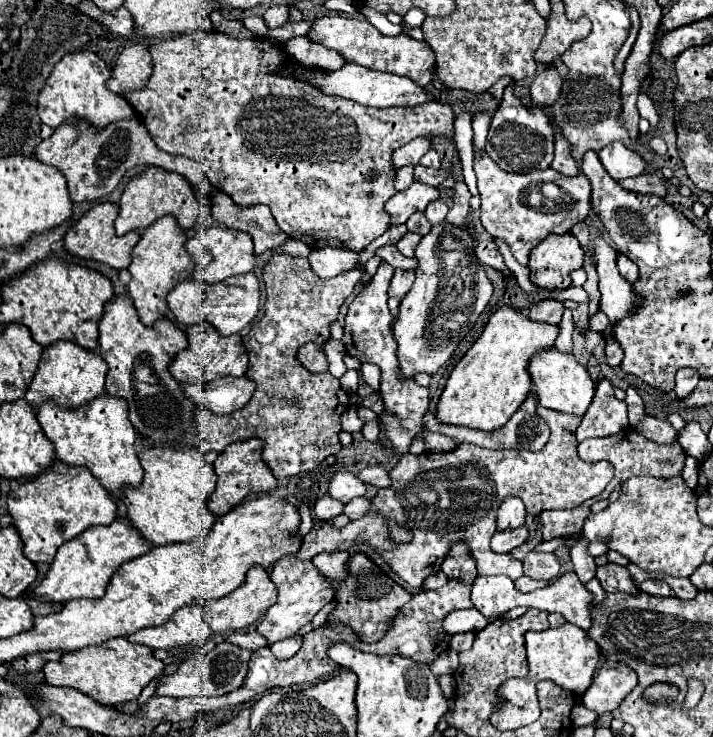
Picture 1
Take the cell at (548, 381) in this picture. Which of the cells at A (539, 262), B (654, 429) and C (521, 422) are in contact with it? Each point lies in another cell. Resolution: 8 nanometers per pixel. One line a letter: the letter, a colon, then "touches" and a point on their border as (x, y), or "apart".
A: apart
B: apart
C: touches (535, 395)

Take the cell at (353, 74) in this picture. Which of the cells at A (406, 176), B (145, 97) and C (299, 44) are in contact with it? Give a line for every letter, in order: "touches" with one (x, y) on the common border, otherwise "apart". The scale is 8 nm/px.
A: apart
B: touches (357, 101)
C: touches (337, 69)

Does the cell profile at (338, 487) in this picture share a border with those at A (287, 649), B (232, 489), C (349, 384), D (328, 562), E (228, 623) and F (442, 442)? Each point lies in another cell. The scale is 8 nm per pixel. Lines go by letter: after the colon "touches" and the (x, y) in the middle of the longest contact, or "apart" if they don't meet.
A: apart
B: apart
C: apart
D: apart
E: apart
F: apart

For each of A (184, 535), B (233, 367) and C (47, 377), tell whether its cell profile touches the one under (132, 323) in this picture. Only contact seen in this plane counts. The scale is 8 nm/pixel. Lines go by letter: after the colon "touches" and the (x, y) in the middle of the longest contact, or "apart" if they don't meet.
A: touches (167, 444)
B: touches (171, 362)
C: touches (107, 370)

